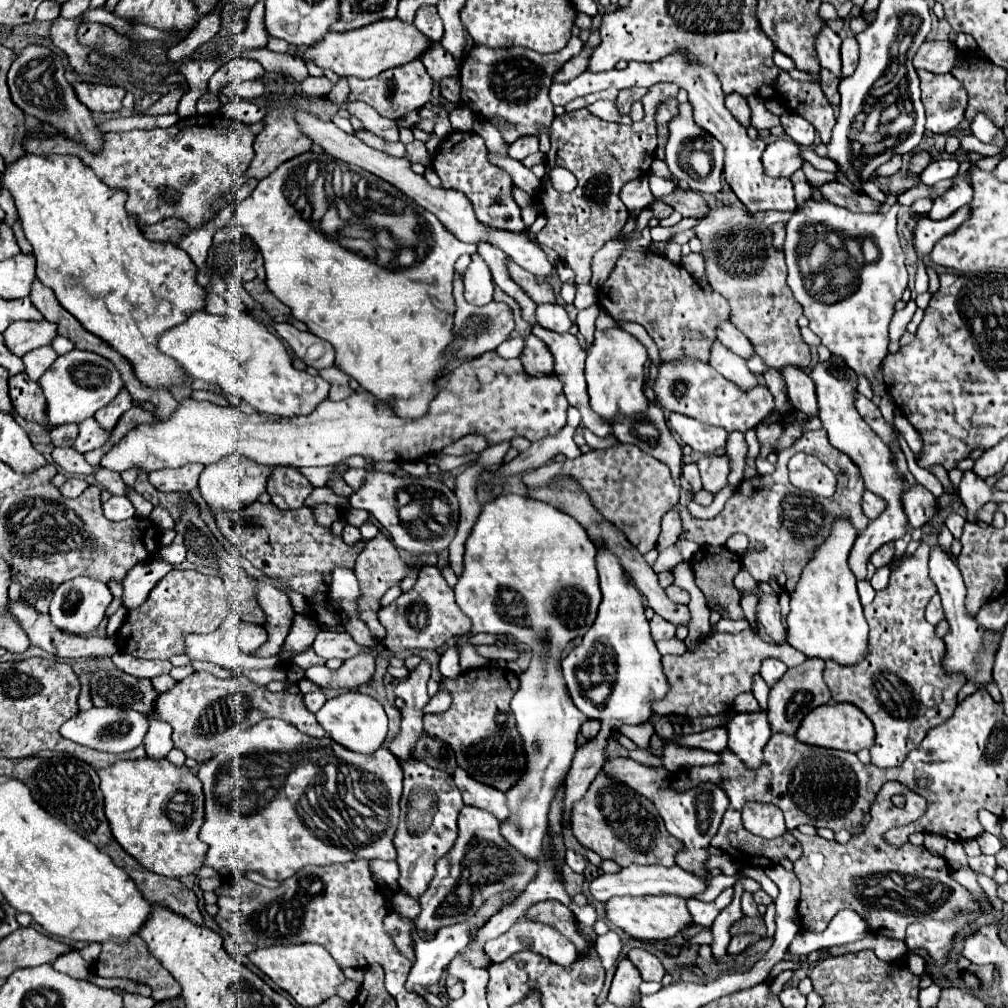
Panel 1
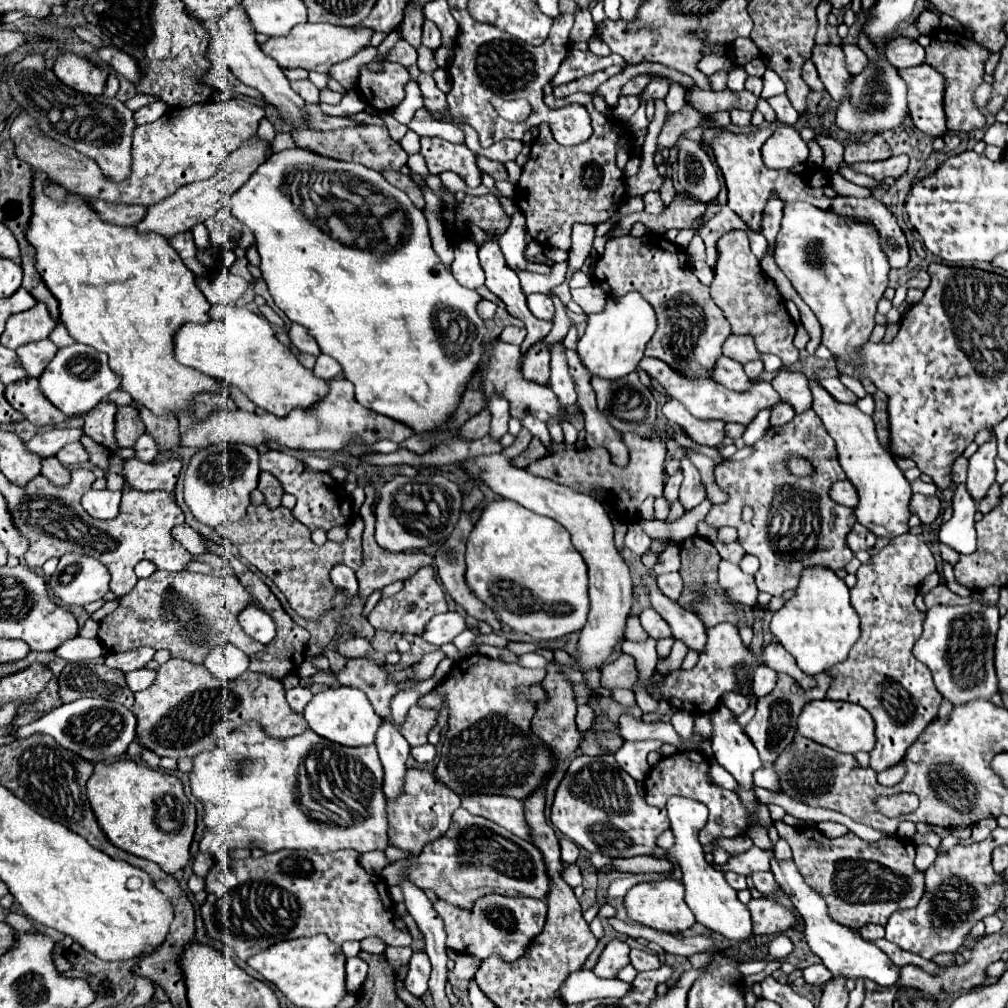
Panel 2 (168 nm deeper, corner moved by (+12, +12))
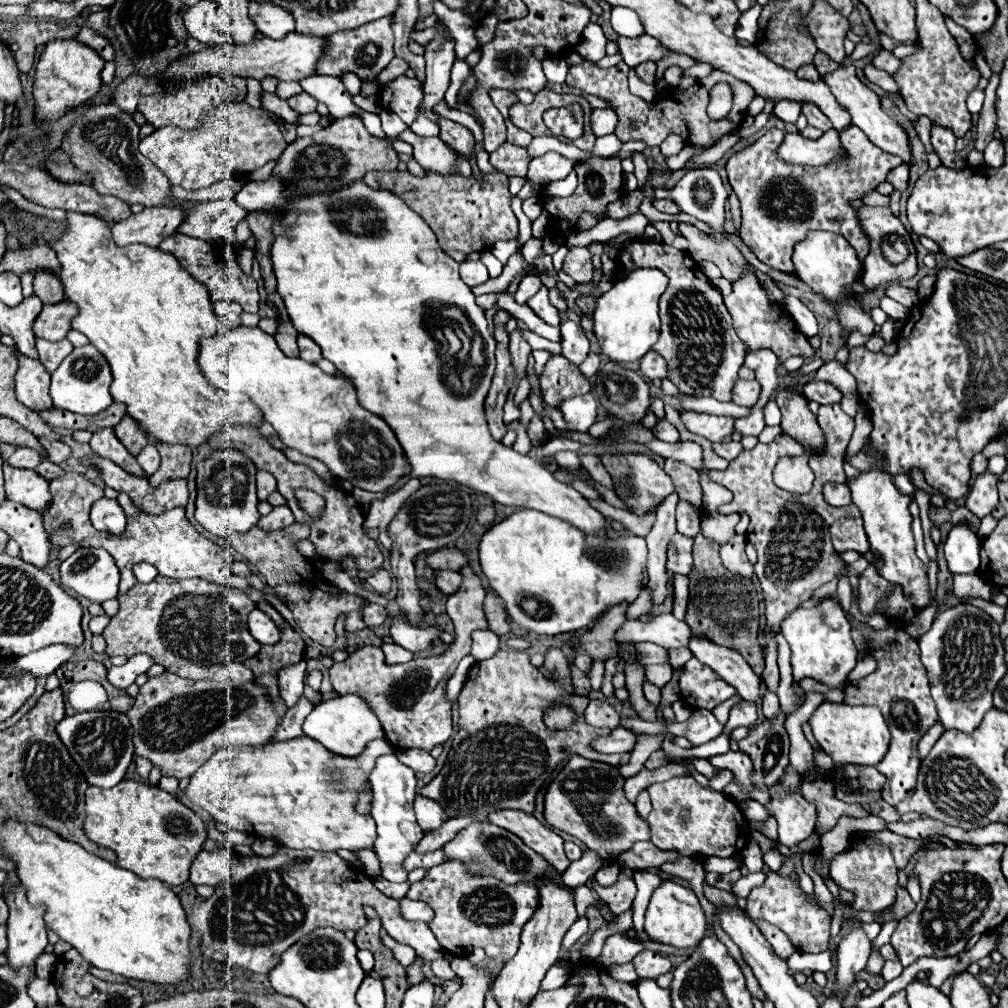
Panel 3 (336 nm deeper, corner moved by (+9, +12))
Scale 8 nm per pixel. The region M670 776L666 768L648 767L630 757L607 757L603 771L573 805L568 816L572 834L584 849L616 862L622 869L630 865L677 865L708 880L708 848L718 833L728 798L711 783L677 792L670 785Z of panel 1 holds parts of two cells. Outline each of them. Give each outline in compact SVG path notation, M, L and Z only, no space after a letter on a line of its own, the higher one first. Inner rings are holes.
M607 757L603 771L621 780L638 794L654 801L668 832L682 842L682 849L675 858L676 865L686 872L698 875L702 880L708 880L710 878L709 871L706 869L706 862L710 856L708 848L711 846L712 838L716 837L722 817L726 812L728 804L726 793L717 784L711 783L702 783L697 788L686 792L677 792L670 785L671 772L666 768L648 767L630 757Z
M606 771L598 772L568 817L572 834L584 849L616 862L622 869L630 865L675 866L675 858L683 846L666 829L654 801L638 794Z

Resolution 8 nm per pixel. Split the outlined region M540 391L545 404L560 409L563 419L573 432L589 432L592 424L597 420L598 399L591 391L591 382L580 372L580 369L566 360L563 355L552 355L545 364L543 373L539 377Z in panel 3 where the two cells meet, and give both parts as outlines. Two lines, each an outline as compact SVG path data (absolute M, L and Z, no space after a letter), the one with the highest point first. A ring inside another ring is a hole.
M552 355L549 358L539 382L545 404L557 409L565 400L588 394L592 388L591 382L580 369L563 355Z
M588 393L565 400L560 405L560 411L571 431L585 433L589 432L589 428L597 420L598 405L594 393Z

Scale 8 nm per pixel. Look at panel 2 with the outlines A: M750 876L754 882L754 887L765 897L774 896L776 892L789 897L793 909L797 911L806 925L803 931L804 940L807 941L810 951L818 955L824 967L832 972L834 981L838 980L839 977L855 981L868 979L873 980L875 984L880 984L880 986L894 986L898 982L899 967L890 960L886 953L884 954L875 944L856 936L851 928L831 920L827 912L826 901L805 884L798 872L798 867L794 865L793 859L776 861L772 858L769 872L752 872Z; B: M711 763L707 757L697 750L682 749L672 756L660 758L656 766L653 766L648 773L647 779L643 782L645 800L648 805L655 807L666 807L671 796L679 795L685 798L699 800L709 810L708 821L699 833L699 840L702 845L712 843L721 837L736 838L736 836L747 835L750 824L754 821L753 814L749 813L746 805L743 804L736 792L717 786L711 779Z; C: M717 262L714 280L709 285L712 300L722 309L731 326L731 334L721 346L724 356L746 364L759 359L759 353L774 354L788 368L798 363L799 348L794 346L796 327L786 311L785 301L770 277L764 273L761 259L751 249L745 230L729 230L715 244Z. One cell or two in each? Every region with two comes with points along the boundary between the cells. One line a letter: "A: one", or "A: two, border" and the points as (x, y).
A: two, border (771, 871), (775, 881), (789, 896)
B: one
C: two, border (731, 333), (748, 334), (753, 340), (758, 353)

